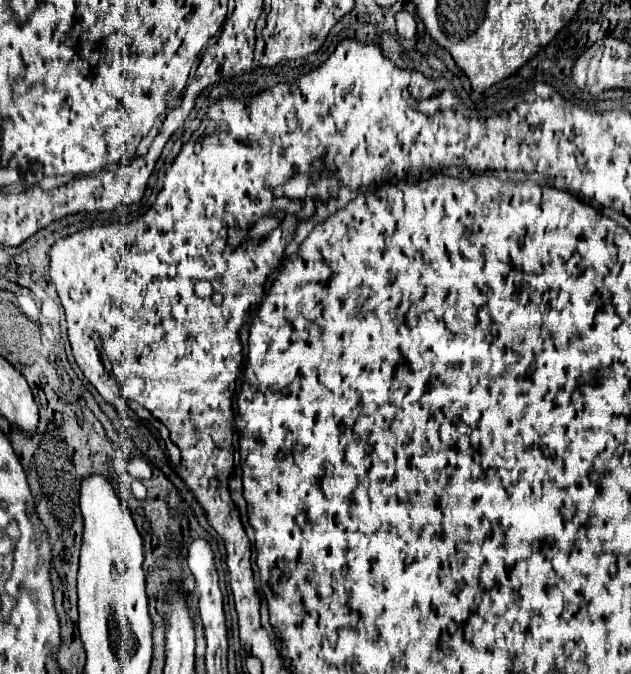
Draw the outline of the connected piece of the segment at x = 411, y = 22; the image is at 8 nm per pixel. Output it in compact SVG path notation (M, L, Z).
M400 10L396 14L396 26L398 26L398 34L404 38L412 38L416 34L416 20L406 10Z

